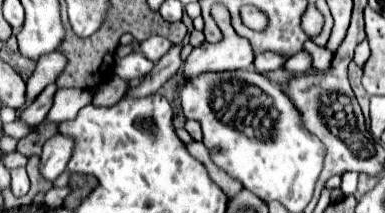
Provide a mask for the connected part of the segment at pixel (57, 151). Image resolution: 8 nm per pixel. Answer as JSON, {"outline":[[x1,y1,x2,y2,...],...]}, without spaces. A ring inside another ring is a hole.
{"outline":[[55,135,43,145,41,153,41,175,49,181,55,181,65,169,73,155,75,139,69,135]]}

